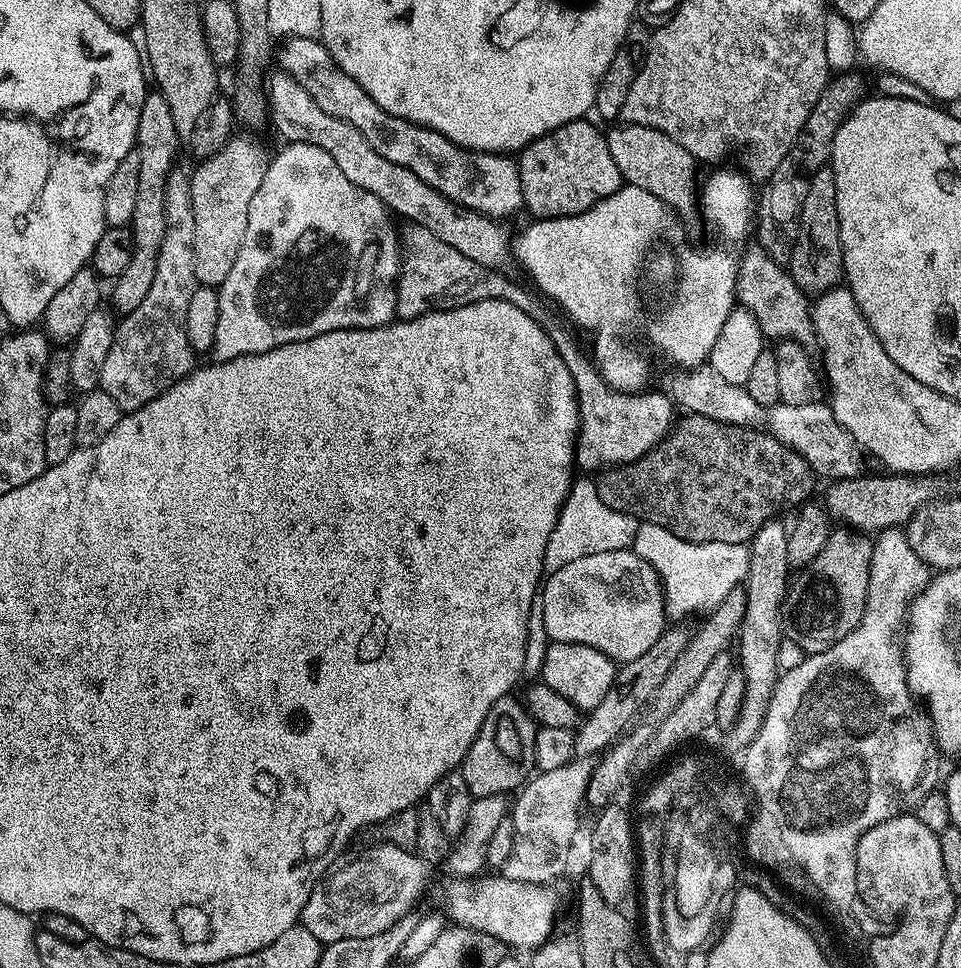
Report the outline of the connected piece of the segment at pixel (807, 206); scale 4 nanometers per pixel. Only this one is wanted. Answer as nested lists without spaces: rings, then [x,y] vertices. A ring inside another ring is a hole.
[[[831,167],[820,168],[810,178],[806,198],[802,198],[799,222],[794,250],[786,267],[802,291],[806,294],[819,294],[824,289],[839,285],[844,280],[844,255],[838,226],[838,202]]]

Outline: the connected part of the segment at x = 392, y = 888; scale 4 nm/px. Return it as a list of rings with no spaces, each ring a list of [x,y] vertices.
[[[369,844],[367,846],[360,846],[357,852],[352,851],[353,850],[348,850],[341,854],[335,864],[321,876],[319,884],[314,886],[314,890],[310,894],[310,898],[306,902],[306,906],[300,915],[299,923],[303,924],[306,930],[310,930],[310,934],[314,934],[314,938],[318,938],[321,945],[333,944],[342,938],[370,938],[370,934],[382,934],[382,930],[390,930],[390,926],[394,926],[394,922],[398,922],[415,909],[412,907],[419,902],[420,895],[423,894],[424,887],[428,884],[429,865],[425,864],[415,852],[407,852],[398,846],[390,846],[389,844]]]

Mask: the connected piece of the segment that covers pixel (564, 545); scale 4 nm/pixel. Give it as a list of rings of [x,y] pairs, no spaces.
[[[573,479],[572,488],[568,491],[563,506],[560,507],[558,520],[550,534],[550,542],[546,542],[545,569],[553,570],[590,554],[631,549],[637,527],[636,517],[622,514],[618,510],[610,510],[610,506],[606,506],[602,498],[598,498],[595,479]]]

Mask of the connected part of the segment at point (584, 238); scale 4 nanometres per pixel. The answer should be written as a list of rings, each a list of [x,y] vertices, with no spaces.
[[[621,186],[610,198],[590,206],[582,214],[573,216],[555,216],[549,220],[539,218],[533,219],[529,228],[524,228],[514,240],[514,260],[518,265],[528,271],[528,276],[541,288],[539,291],[553,305],[561,304],[564,312],[580,328],[592,332],[592,352],[590,348],[590,359],[600,377],[617,392],[639,393],[645,387],[648,380],[648,360],[644,357],[644,352],[640,349],[640,344],[636,340],[645,340],[654,351],[660,356],[665,356],[670,363],[676,364],[677,369],[687,370],[689,368],[701,367],[707,361],[710,350],[714,350],[714,342],[718,339],[718,333],[722,330],[722,325],[730,314],[730,310],[737,303],[736,298],[736,270],[738,267],[737,253],[732,253],[728,248],[712,248],[709,252],[699,252],[696,248],[688,245],[688,240],[684,237],[684,232],[680,229],[677,213],[673,212],[664,201],[659,200],[654,194],[650,194],[641,188],[631,186]]]

